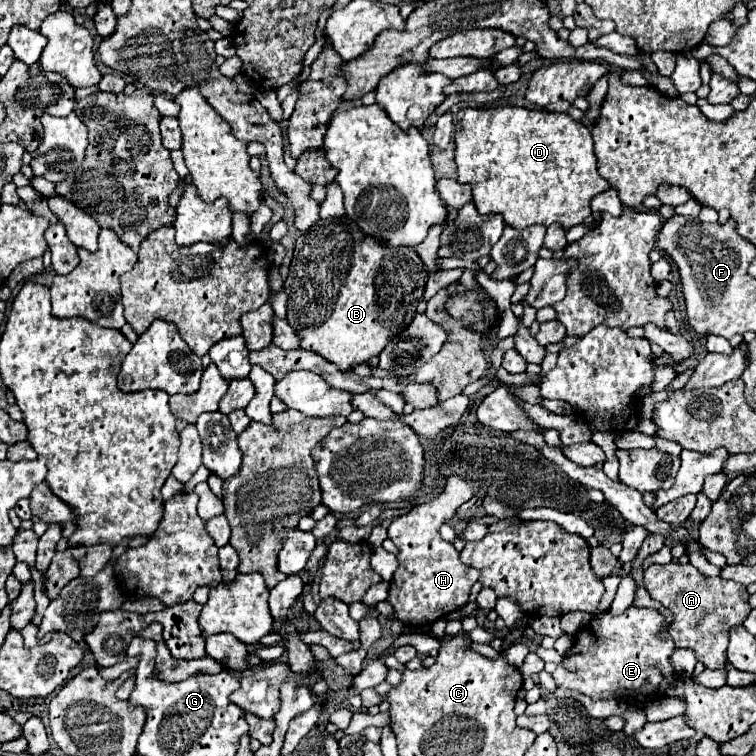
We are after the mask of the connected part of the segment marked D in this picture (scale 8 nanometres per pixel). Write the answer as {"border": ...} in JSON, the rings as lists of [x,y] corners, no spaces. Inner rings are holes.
{"border":[[[516,106],[504,108],[462,108],[456,116],[456,166],[458,182],[472,186],[474,204],[480,214],[500,214],[512,228],[532,224],[560,224],[564,230],[586,224],[592,226],[590,200],[606,192],[610,184],[596,170],[596,154],[592,134],[586,126],[572,120],[568,114],[550,114],[546,110],[526,110]]]}

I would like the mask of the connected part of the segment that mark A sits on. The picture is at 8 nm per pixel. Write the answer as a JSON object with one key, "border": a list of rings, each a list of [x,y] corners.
{"border":[[[670,562],[666,566],[658,564],[650,566],[644,572],[644,584],[650,596],[658,600],[662,606],[670,608],[670,612],[674,614],[670,634],[676,648],[694,650],[696,658],[708,670],[724,668],[730,628],[742,624],[752,610],[748,604],[746,586],[736,584],[732,580],[722,580],[720,576],[718,578],[704,576],[692,564],[678,562]]]}

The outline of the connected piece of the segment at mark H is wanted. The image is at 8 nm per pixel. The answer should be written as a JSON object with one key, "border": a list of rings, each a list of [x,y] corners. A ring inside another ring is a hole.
{"border":[[[452,474],[440,496],[392,520],[388,528],[388,538],[400,550],[400,554],[396,556],[400,566],[390,582],[388,602],[394,608],[394,616],[402,624],[410,628],[424,628],[448,616],[450,612],[462,608],[468,602],[470,588],[480,578],[480,572],[462,564],[456,548],[440,538],[440,526],[448,522],[456,514],[456,510],[464,502],[468,502],[474,494],[478,494],[482,488],[484,482],[480,480]]]}

